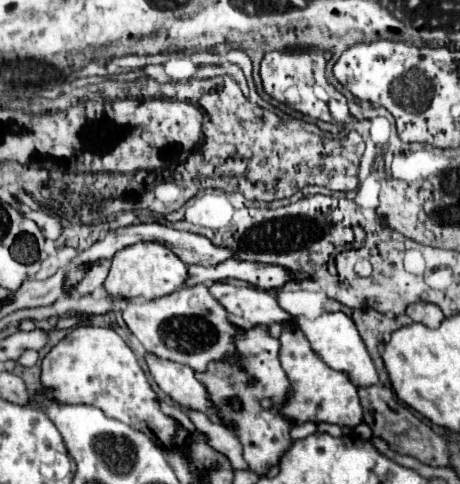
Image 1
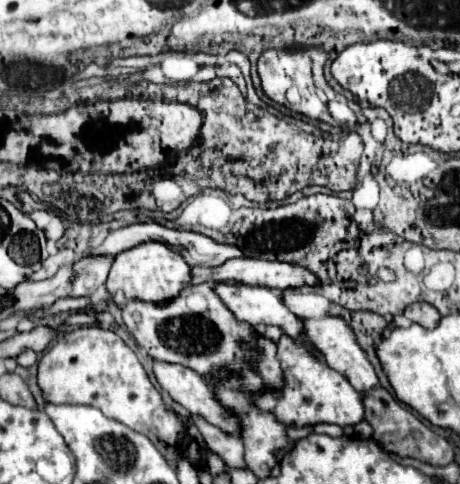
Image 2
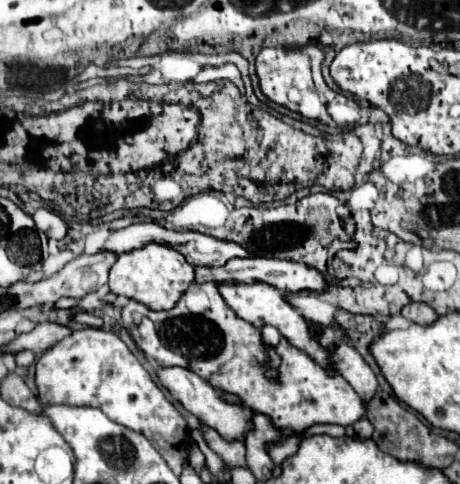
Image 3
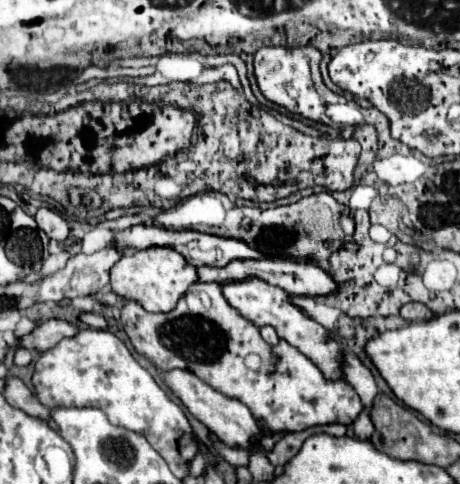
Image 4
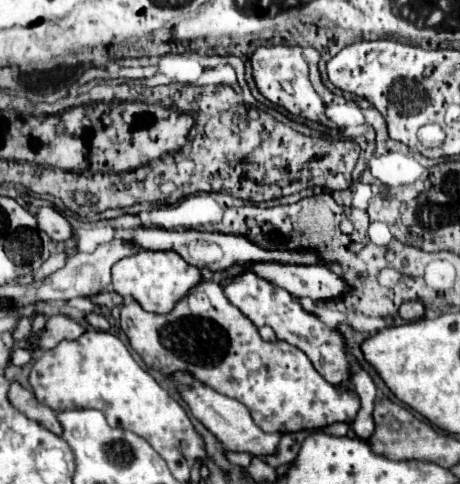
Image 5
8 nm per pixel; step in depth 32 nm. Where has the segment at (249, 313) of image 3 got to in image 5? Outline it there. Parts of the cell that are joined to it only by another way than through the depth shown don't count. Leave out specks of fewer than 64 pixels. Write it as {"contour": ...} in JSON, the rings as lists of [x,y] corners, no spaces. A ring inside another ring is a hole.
{"contour":[[[244,270],[242,274],[234,276],[224,286],[226,298],[252,320],[254,326],[268,324],[278,340],[284,340],[296,348],[300,348],[312,364],[316,364],[316,370],[328,380],[330,384],[348,384],[348,352],[346,352],[346,338],[342,332],[328,328],[314,312],[306,310],[302,302],[292,296],[288,290],[274,286],[270,280],[264,280],[262,276],[256,276],[252,270]]]}

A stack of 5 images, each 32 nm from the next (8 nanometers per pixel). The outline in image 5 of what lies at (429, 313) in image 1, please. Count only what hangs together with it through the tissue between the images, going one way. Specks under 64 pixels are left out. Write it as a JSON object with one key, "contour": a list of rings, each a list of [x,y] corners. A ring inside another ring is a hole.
{"contour":[[[412,300],[412,302],[404,302],[400,306],[400,318],[406,320],[406,322],[412,322],[412,320],[420,320],[424,316],[424,304],[418,302],[418,300]]]}

